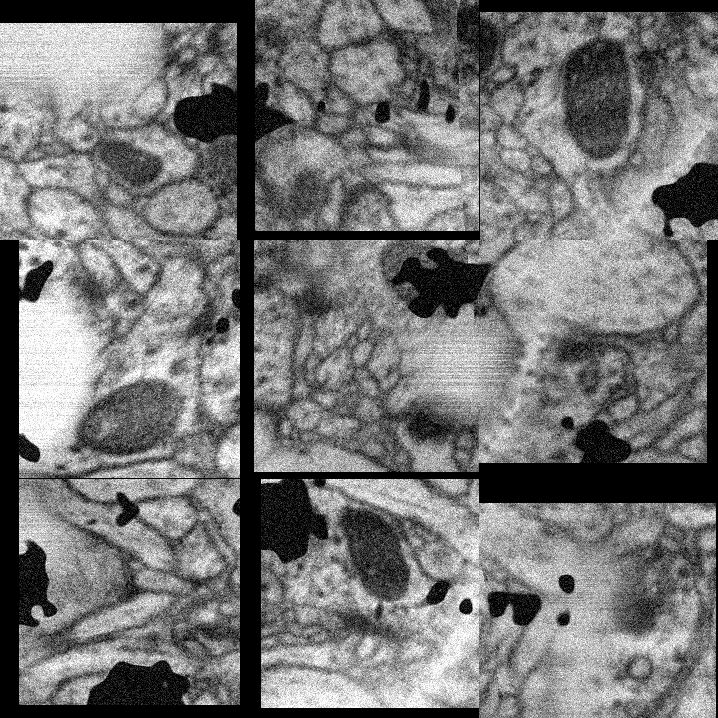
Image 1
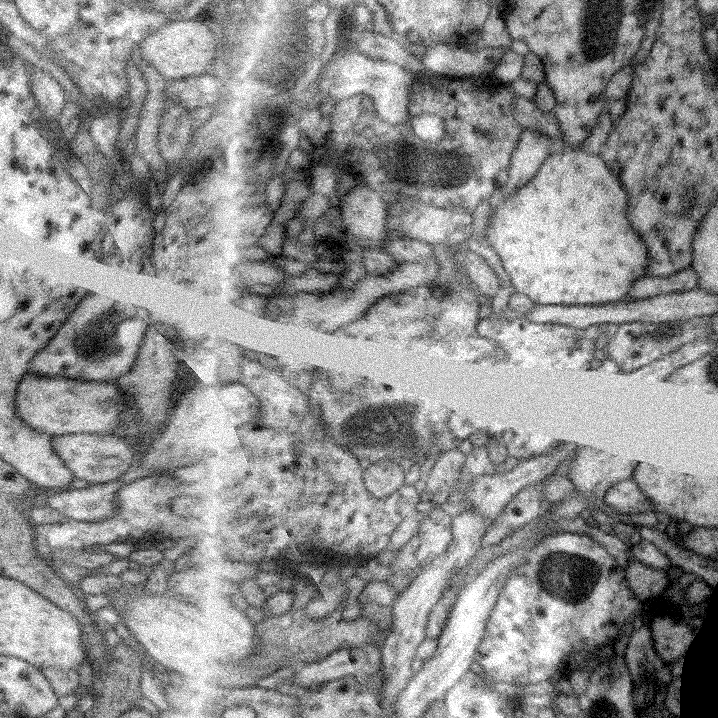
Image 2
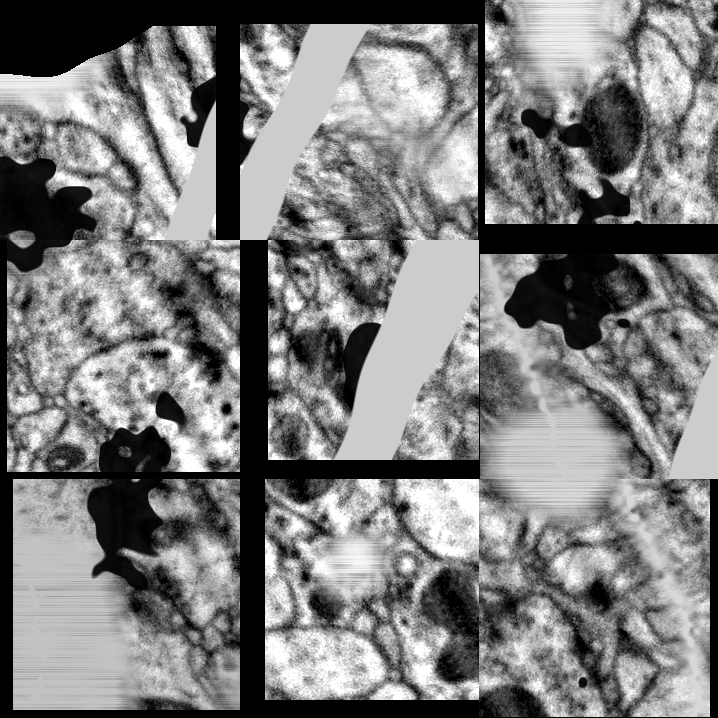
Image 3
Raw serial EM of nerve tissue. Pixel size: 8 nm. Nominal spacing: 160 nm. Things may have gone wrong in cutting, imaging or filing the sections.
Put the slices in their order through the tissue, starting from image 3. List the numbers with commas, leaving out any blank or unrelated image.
3, 2, 1

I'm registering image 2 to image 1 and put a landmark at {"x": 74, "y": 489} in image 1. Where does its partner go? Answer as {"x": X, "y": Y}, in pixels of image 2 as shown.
{"x": 26, "y": 414}

